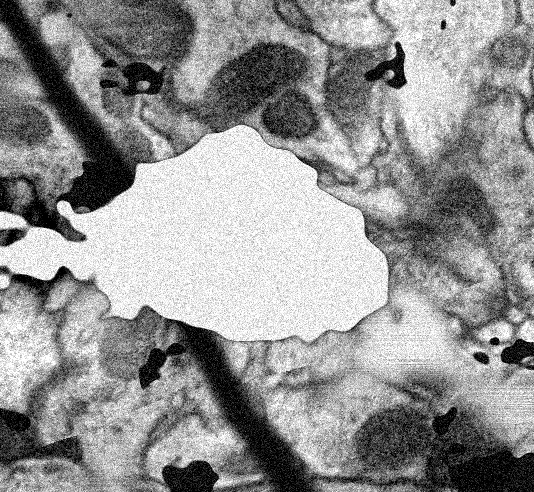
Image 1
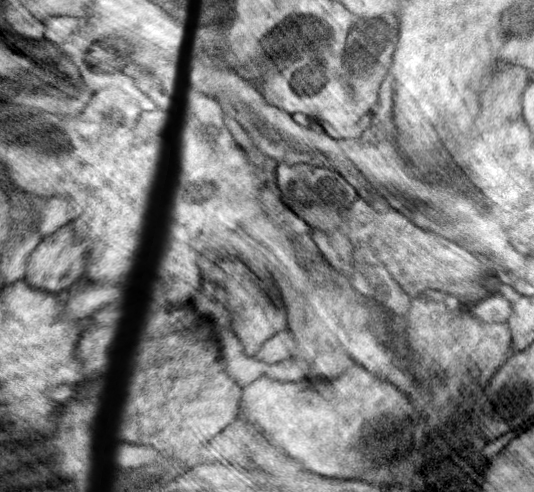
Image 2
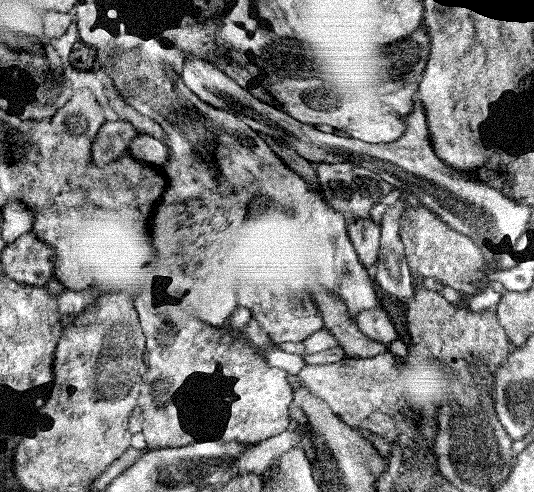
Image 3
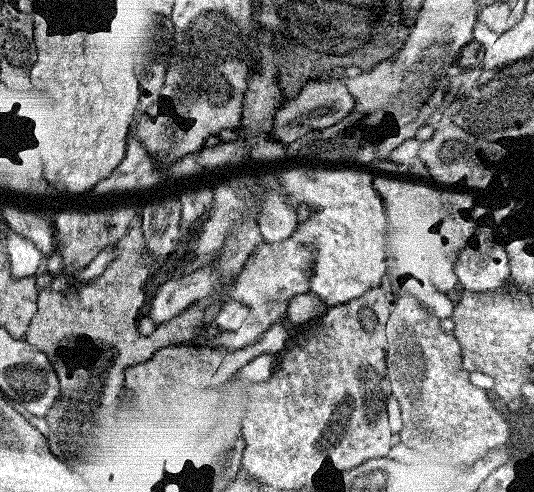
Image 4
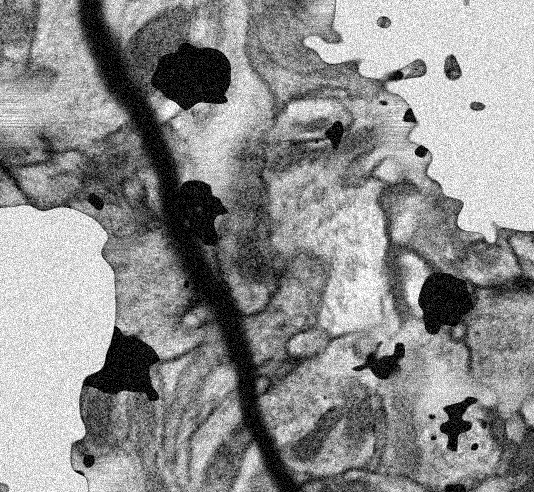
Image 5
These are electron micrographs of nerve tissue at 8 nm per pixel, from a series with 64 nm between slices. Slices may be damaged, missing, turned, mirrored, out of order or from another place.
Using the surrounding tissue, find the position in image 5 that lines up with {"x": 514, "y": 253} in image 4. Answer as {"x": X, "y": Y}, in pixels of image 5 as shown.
{"x": 522, "y": 255}

